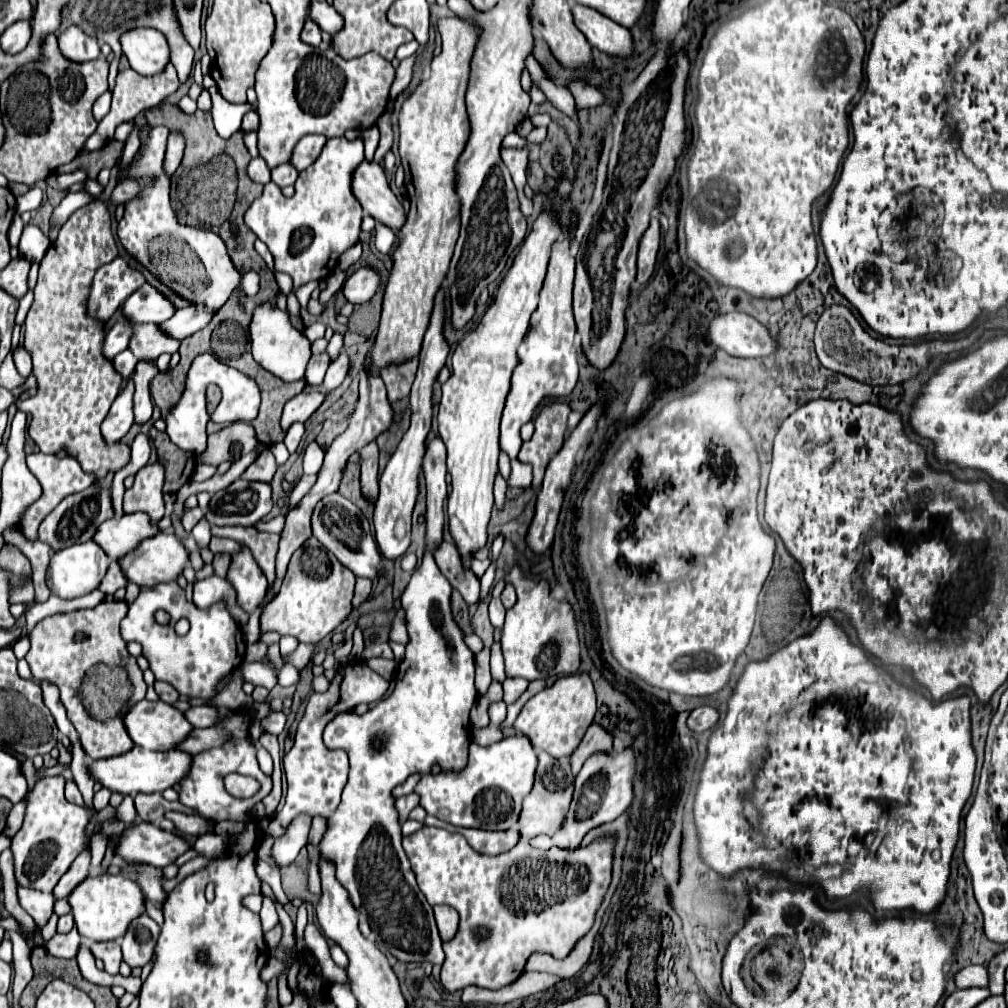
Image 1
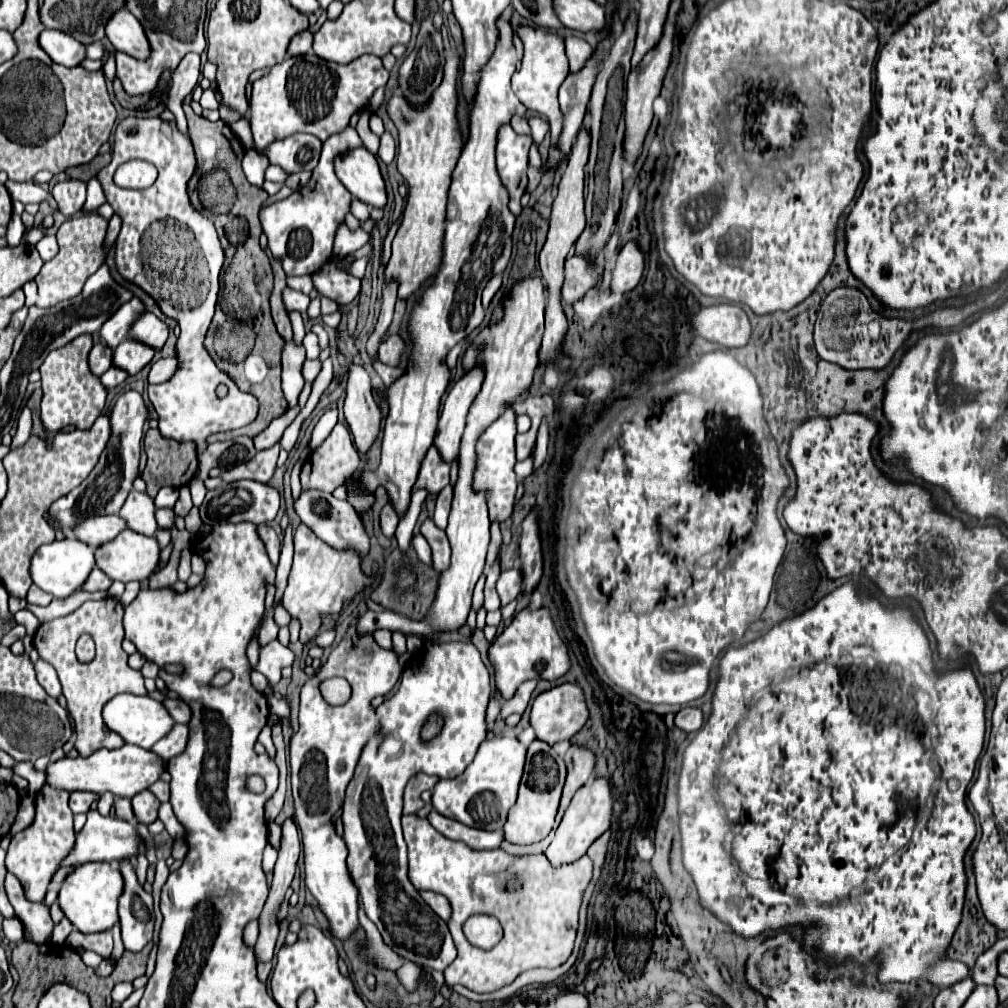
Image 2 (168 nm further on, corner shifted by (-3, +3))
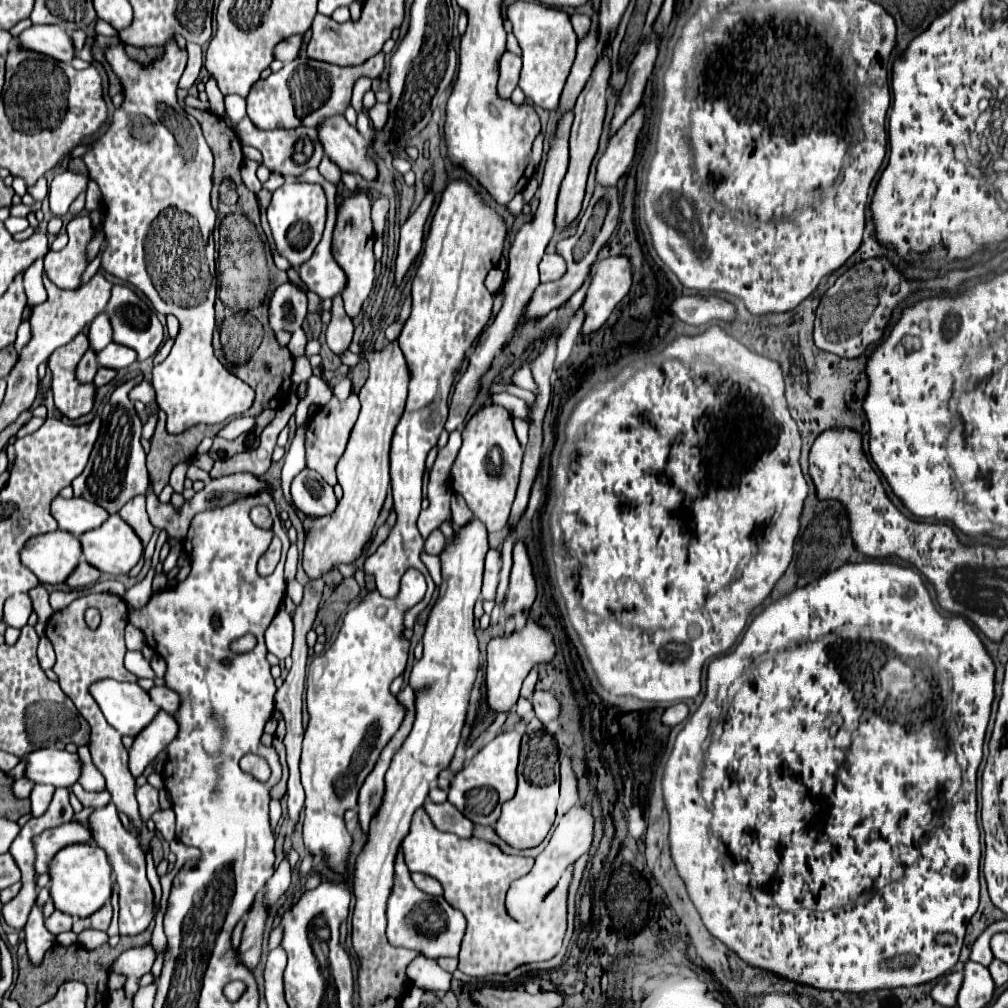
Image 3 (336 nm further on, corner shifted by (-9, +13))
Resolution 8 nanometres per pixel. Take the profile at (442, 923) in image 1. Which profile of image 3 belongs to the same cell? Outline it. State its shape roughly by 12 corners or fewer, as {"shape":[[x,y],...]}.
{"shape":[[412,874],[412,880],[426,894],[442,896],[440,882],[432,876]]}

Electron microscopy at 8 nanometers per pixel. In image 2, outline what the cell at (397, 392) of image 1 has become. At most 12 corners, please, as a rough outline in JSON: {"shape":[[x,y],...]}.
{"shape":[[398,334],[386,336],[378,348],[378,360],[396,366],[406,350]]}

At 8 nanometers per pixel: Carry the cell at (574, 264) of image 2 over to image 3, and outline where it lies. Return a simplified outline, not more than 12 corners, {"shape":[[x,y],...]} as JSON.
{"shape":[[544,254],[540,282],[552,282],[566,274],[566,260]]}

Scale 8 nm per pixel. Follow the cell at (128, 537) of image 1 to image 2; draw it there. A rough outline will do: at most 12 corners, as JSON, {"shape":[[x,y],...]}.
{"shape":[[90,516],[68,532],[96,548],[122,532],[120,516]]}

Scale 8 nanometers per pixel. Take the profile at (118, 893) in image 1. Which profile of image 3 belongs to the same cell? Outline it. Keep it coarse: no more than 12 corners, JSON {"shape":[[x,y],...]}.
{"shape":[[96,844],[50,862],[56,910],[88,918],[112,898],[112,866]]}

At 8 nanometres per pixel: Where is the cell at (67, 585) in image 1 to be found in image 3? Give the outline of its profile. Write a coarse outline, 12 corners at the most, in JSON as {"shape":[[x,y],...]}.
{"shape":[[64,530],[26,542],[20,558],[42,584],[62,584],[82,558]]}

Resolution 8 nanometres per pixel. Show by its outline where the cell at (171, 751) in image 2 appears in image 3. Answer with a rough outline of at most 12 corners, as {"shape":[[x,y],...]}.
{"shape":[[168,712],[158,716],[136,738],[128,752],[130,772],[144,768],[178,734]]}

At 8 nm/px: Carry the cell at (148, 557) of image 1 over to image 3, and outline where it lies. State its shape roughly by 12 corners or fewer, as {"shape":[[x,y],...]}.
{"shape":[[112,514],[82,534],[84,558],[104,574],[128,574],[144,544]]}

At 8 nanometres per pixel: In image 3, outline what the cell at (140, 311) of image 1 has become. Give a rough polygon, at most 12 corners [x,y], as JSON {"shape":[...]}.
{"shape":[[108,314],[92,320],[88,340],[94,352],[112,342]]}

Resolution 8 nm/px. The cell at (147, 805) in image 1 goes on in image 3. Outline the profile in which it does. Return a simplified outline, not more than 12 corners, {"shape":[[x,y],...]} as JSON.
{"shape":[[150,784],[136,790],[140,818],[146,824],[158,810],[158,790]]}

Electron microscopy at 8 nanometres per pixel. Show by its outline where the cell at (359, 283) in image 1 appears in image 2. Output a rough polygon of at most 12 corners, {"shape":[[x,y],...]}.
{"shape":[[324,262],[312,274],[318,296],[350,304],[360,280]]}

